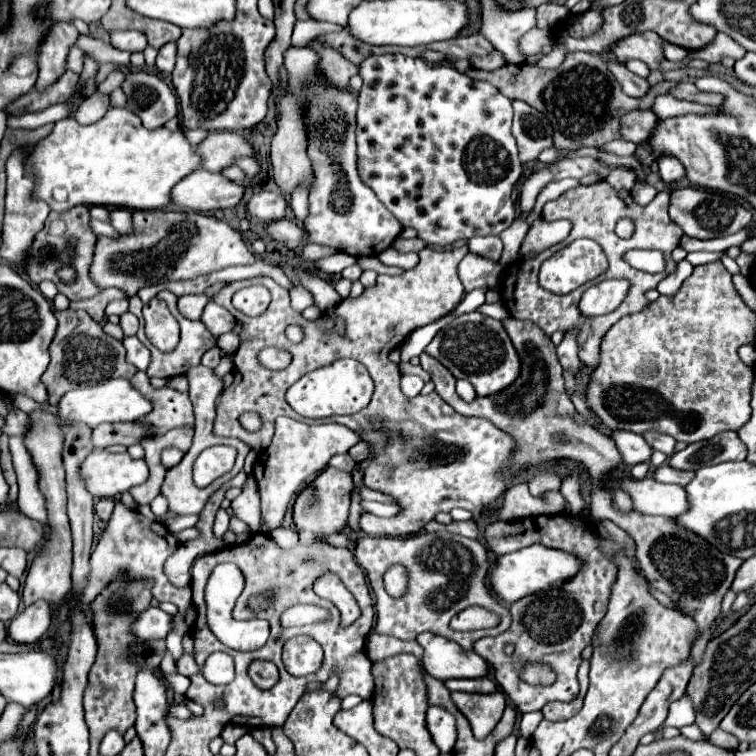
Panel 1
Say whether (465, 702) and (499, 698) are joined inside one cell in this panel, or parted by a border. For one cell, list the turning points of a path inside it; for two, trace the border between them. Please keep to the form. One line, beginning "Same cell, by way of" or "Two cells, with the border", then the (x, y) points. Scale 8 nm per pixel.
Same cell, by way of (482, 704)

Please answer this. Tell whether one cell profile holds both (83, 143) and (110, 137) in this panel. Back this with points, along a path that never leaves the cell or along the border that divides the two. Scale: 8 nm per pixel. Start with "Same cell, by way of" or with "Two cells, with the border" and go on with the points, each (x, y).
Same cell, by way of (96, 143)

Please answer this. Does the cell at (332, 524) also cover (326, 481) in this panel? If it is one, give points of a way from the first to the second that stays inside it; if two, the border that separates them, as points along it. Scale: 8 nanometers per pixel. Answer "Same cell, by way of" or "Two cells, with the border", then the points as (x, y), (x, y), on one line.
Same cell, by way of (326, 503)

